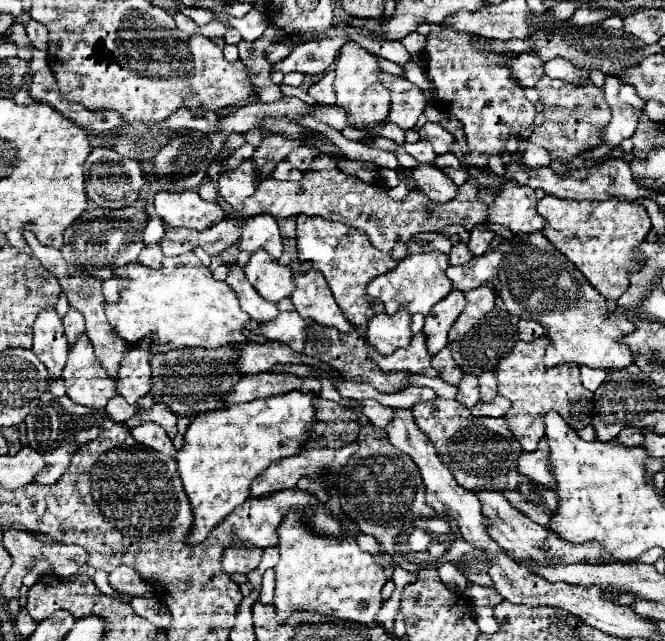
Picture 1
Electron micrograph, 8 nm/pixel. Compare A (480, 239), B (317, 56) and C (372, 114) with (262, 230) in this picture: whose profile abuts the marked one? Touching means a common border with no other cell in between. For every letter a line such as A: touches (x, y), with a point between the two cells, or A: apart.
A: apart
B: apart
C: apart

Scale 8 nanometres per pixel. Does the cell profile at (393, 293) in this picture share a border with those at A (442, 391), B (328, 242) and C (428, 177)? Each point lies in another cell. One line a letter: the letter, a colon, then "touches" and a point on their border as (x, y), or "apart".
A: apart
B: touches (375, 277)
C: apart

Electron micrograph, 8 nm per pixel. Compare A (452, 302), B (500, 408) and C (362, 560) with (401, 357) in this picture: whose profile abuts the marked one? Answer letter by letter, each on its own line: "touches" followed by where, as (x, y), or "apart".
A: touches (426, 343)
B: apart
C: apart

